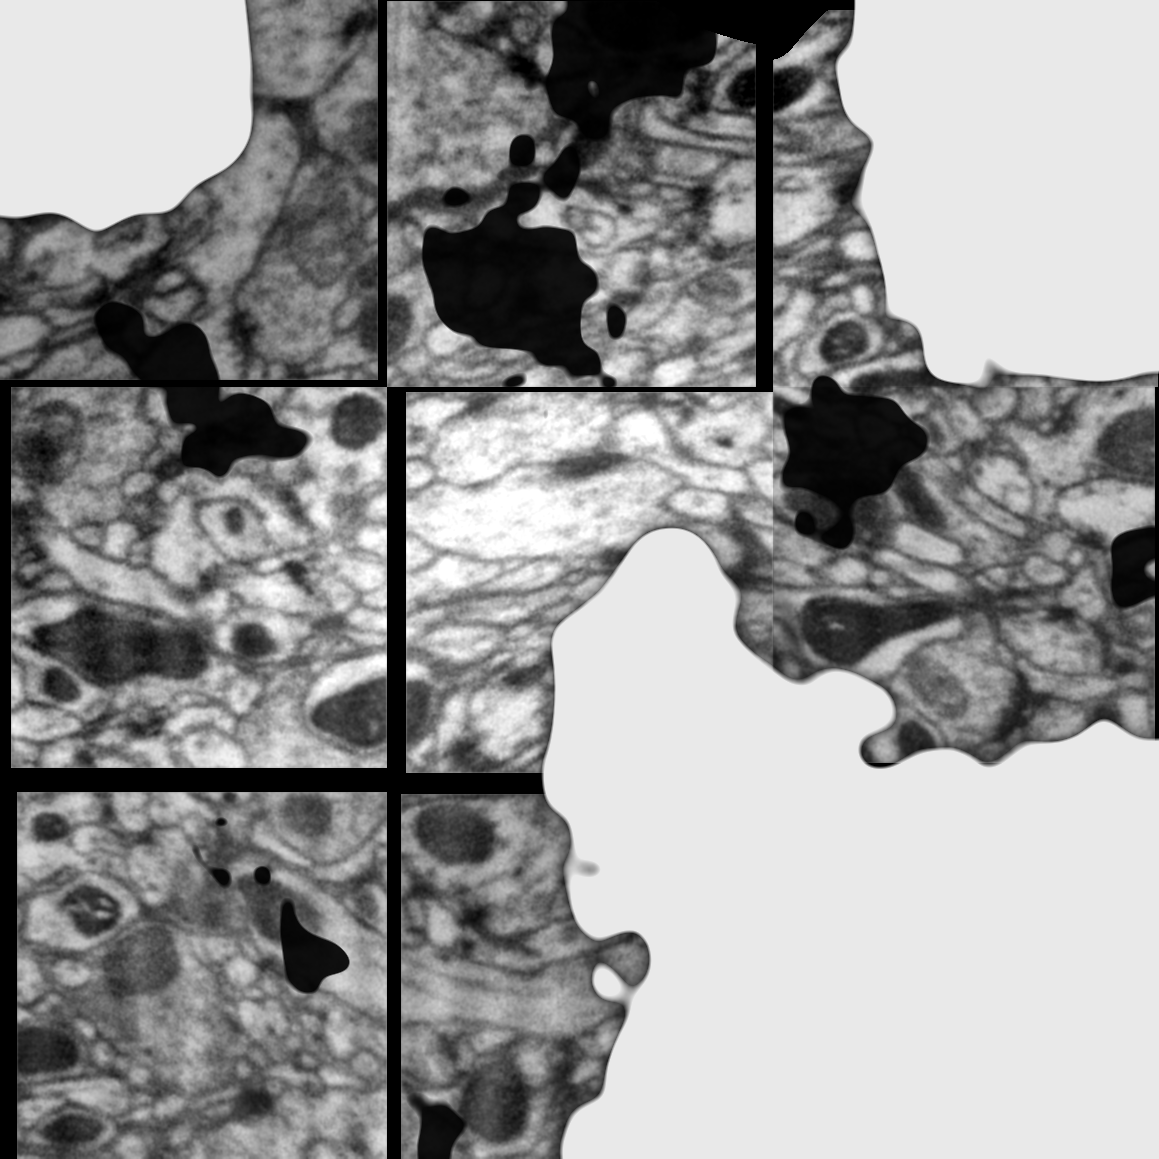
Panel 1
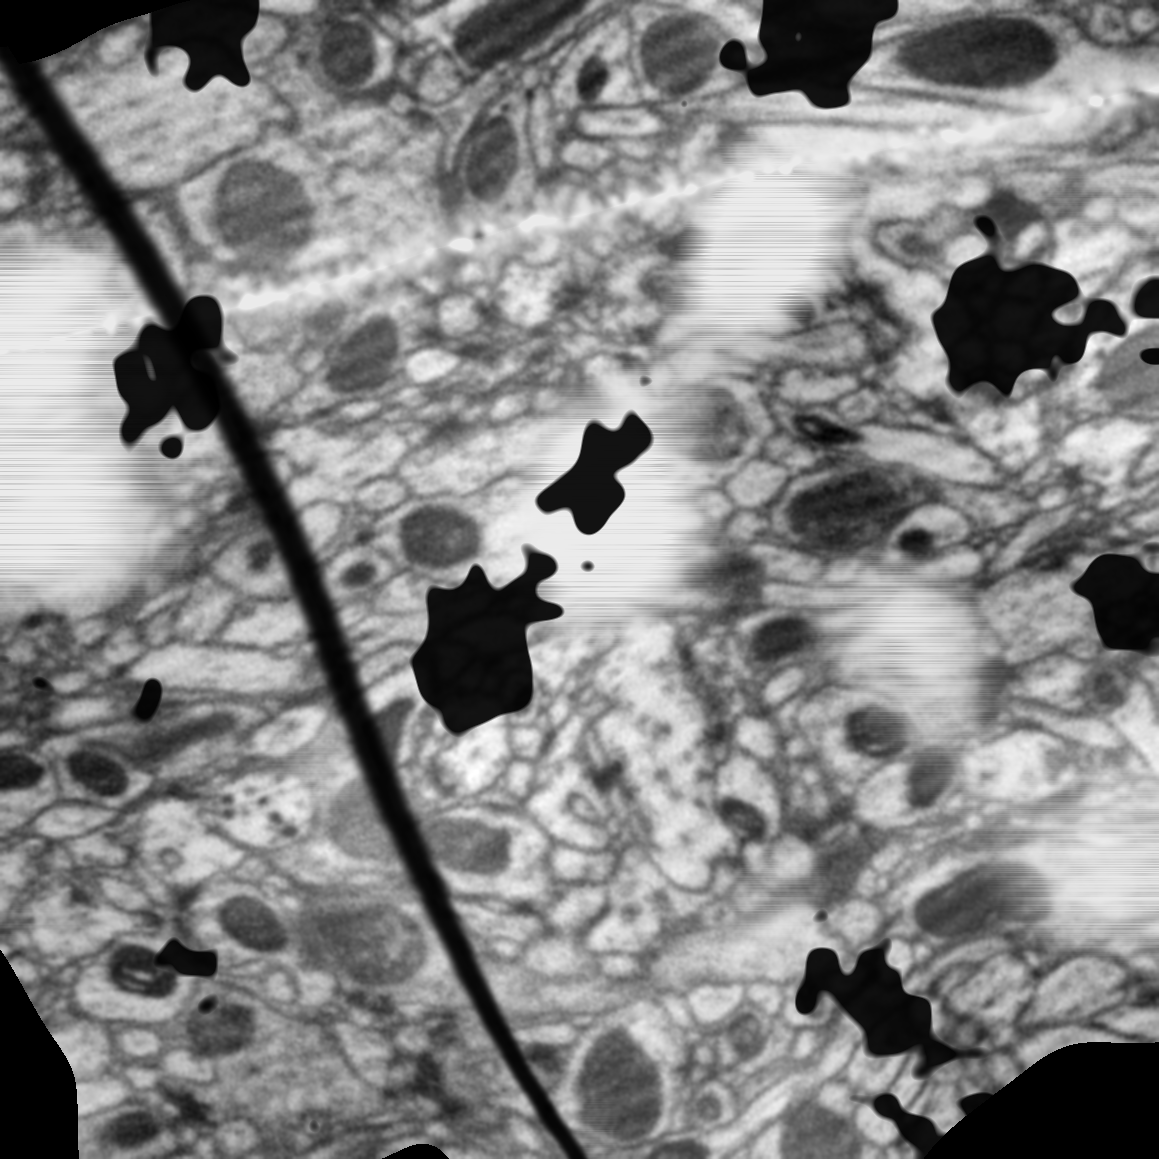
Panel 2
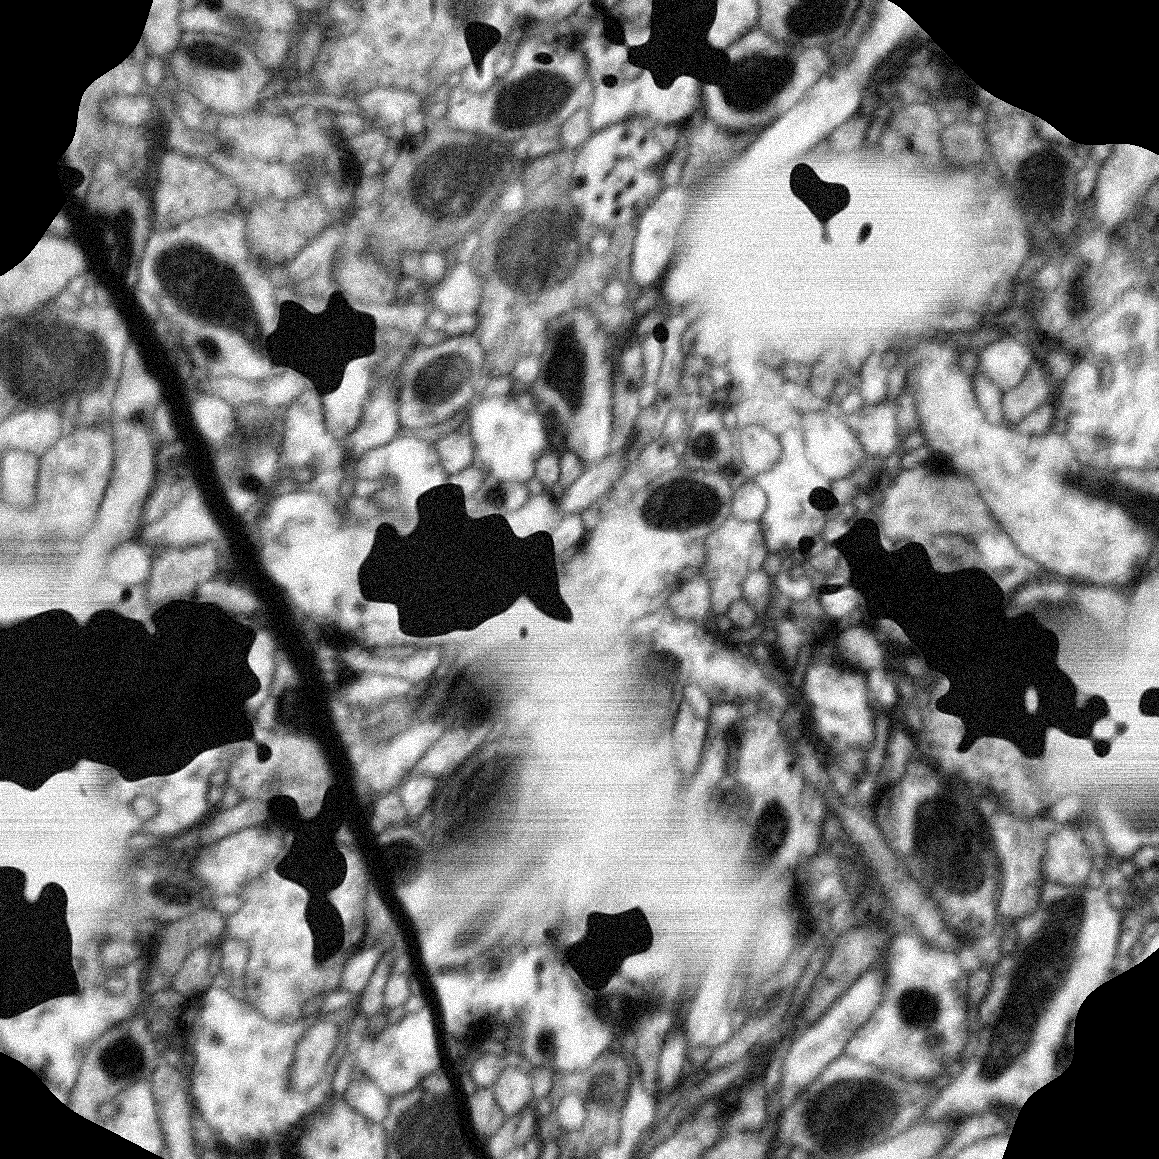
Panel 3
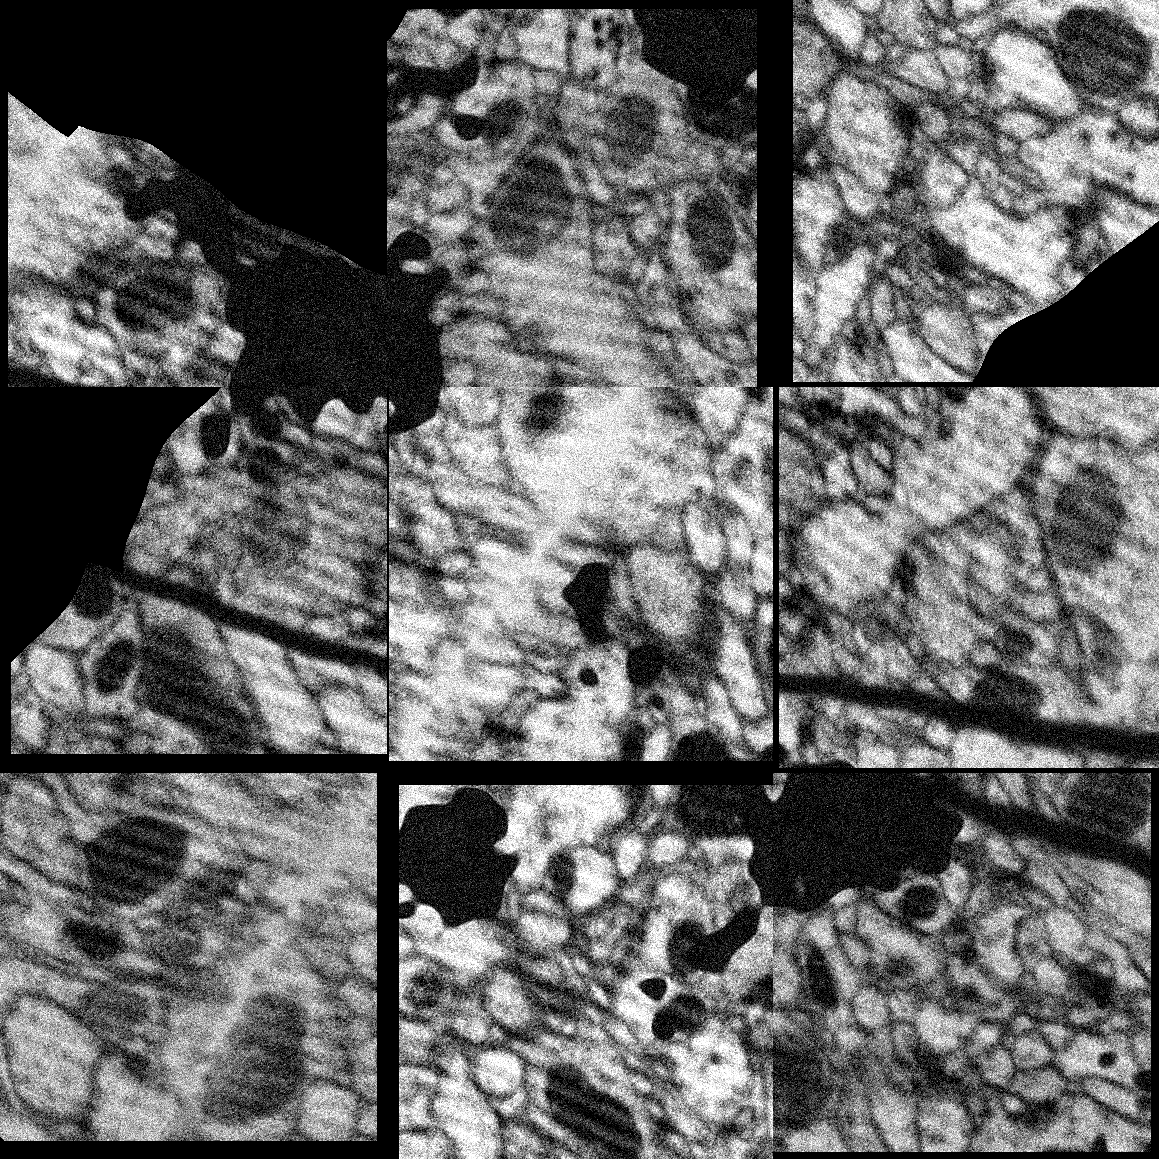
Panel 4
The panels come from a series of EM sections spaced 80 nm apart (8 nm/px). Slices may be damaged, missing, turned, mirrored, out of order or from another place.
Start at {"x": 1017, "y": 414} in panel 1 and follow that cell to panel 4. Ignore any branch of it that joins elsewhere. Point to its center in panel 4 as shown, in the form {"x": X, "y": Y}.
{"x": 1044, "y": 1087}

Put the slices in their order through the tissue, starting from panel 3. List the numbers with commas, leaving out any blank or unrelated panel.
3, 2, 4, 1

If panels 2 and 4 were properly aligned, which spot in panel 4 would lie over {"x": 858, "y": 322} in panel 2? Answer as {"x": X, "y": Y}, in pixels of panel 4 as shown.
{"x": 942, "y": 952}

